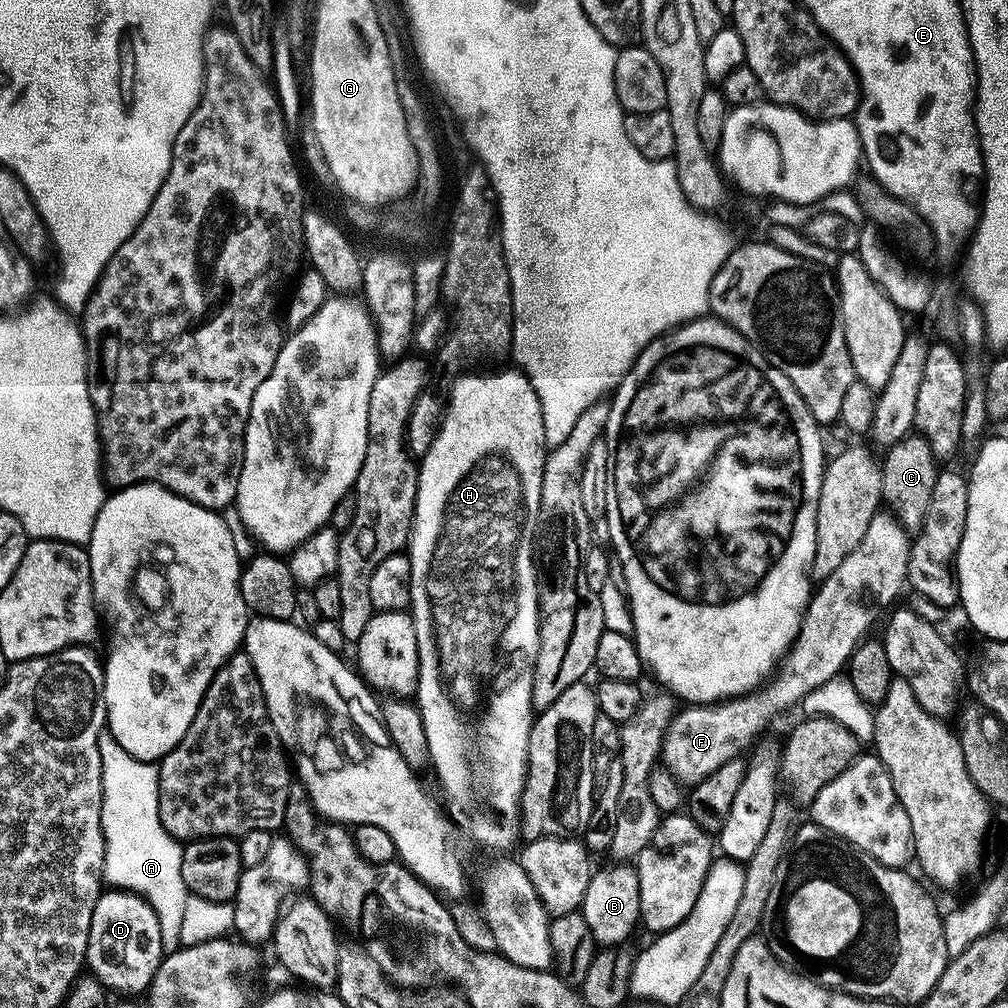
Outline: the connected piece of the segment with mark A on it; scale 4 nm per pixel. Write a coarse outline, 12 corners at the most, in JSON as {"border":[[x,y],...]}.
{"border":[[100,733],[103,883],[154,910],[182,947],[181,841],[160,770]]}

